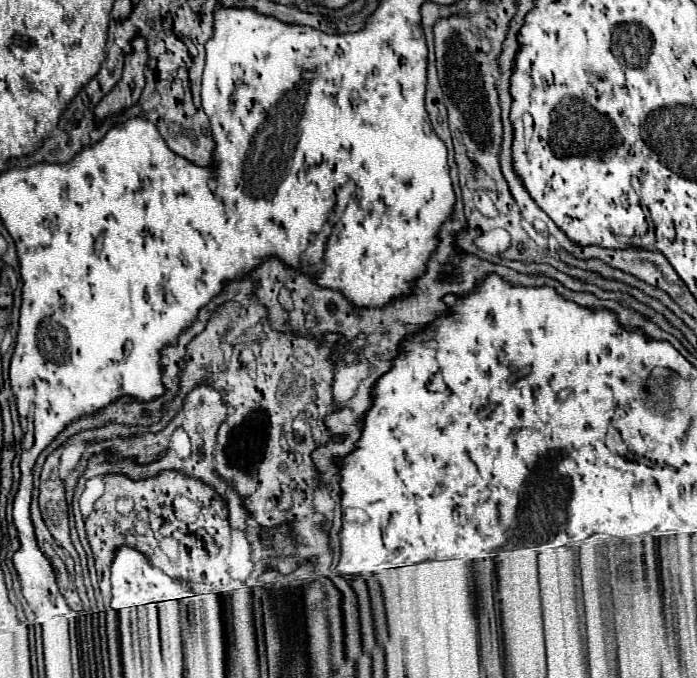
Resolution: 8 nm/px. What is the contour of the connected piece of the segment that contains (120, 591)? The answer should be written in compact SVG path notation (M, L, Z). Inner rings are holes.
M121 547L115 555L115 561L111 565L111 583L113 583L113 601L111 607L115 611L123 609L123 607L137 607L137 605L147 605L153 601L167 601L167 599L175 599L181 601L185 597L191 597L191 589L187 589L185 585L179 585L179 581L167 577L165 573L159 573L159 569L155 569L147 557L143 557L143 553L139 553L137 549L131 547Z

